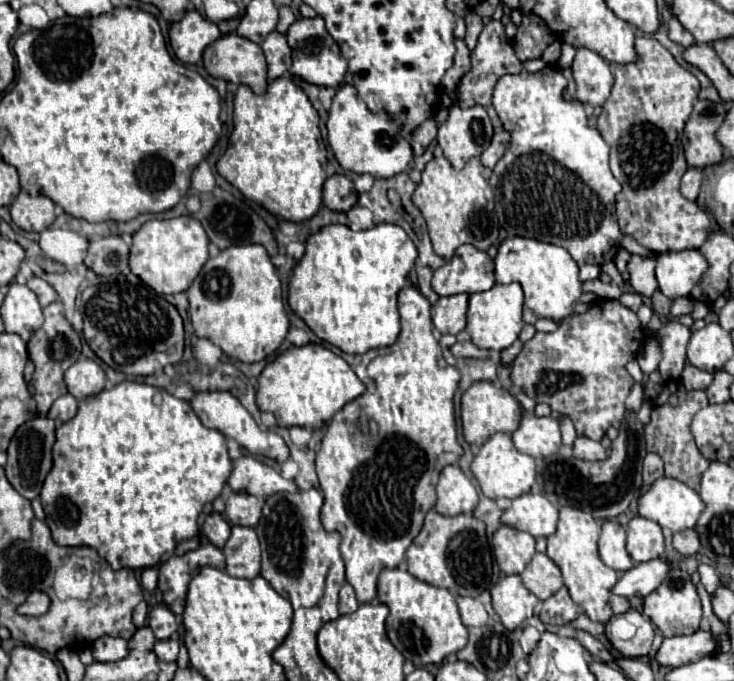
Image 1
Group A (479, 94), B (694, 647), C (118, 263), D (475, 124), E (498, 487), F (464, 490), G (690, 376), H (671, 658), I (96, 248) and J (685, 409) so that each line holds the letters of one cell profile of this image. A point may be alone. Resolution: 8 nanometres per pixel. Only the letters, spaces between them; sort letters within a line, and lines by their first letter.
A
B H
C I
D
E
F
G
J

